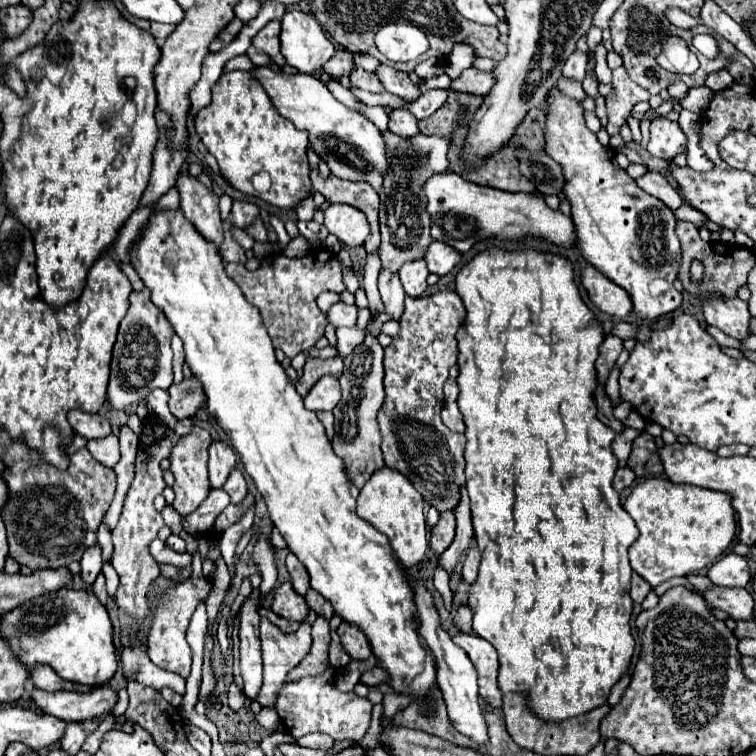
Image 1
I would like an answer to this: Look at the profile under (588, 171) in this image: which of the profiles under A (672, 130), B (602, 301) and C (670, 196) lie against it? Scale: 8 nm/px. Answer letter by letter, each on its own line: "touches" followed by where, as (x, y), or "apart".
A: apart
B: touches (615, 283)
C: touches (653, 196)

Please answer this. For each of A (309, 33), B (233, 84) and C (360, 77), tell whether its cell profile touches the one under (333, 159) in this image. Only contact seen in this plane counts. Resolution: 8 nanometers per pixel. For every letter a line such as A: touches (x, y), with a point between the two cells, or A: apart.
A: touches (307, 74)
B: touches (276, 108)
C: apart

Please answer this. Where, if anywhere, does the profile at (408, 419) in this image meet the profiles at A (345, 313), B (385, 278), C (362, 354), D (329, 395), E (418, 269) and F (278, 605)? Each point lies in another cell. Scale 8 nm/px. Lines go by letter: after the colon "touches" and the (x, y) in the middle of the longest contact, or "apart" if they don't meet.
A: apart
B: touches (404, 308)
C: touches (380, 409)
D: apart
E: touches (414, 297)
F: apart

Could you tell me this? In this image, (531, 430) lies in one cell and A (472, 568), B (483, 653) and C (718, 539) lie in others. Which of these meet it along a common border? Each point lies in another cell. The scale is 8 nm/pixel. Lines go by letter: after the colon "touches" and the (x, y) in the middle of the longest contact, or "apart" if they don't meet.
A: touches (480, 562)
B: touches (497, 659)
C: touches (636, 538)

